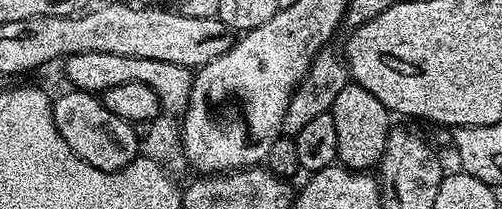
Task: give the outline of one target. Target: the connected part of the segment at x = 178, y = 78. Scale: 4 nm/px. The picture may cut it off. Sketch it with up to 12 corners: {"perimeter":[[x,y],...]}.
{"perimeter":[[108,51],[65,58],[75,89],[101,95],[145,83],[162,113],[181,115],[194,73],[180,63]]}

